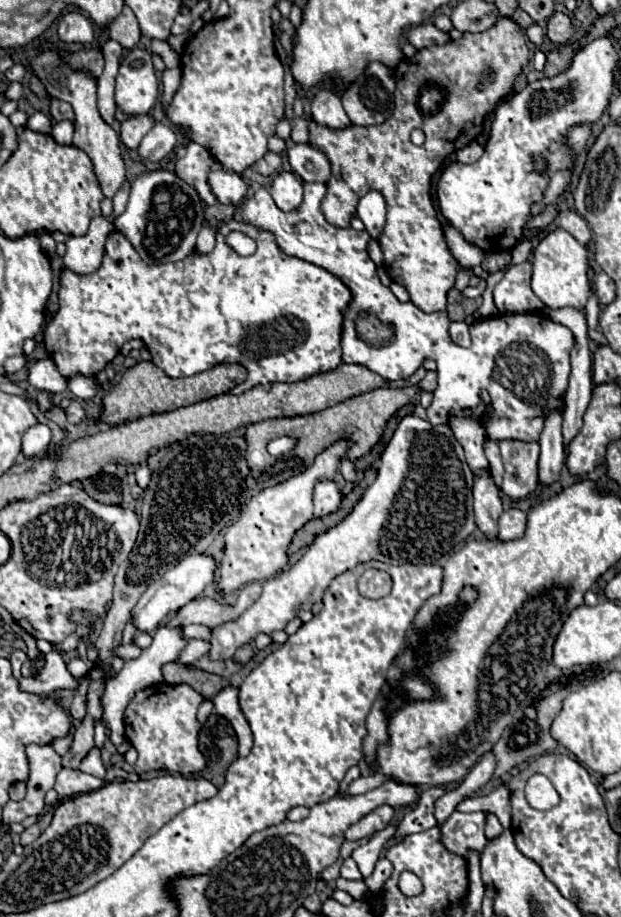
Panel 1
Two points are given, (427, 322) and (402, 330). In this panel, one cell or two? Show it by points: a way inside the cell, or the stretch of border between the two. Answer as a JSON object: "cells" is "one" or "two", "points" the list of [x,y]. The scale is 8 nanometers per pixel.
{"cells":"one","points":[[424,325],[405,317]]}

